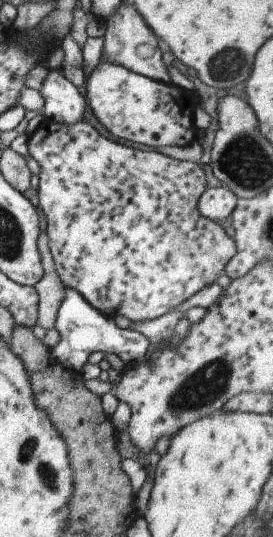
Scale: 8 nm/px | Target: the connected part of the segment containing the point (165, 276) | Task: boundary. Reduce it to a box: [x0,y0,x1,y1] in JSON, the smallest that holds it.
[28,120,236,322]

